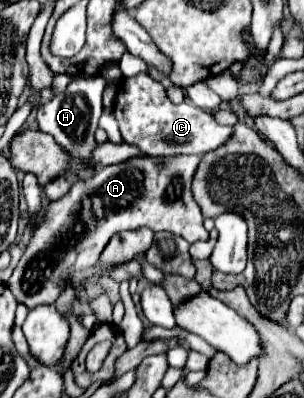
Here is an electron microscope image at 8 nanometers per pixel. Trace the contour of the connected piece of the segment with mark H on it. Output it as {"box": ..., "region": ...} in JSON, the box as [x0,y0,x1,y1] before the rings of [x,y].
{"box":[38,77,106,179],"region":[[[74,77],[74,81],[70,81],[70,85],[64,93],[60,93],[50,103],[46,103],[38,109],[40,131],[50,133],[62,149],[68,149],[74,155],[74,171],[70,171],[66,177],[78,179],[82,169],[90,161],[90,151],[94,149],[94,143],[96,143],[94,131],[98,127],[98,119],[102,113],[104,85],[106,85],[106,81],[102,77]]]}

